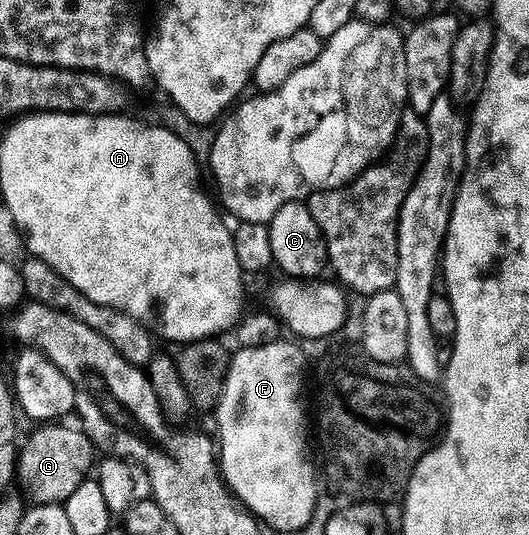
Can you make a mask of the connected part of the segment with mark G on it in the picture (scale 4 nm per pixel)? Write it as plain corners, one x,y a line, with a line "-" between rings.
42,423
37,426
38,429
26,442
21,442
20,448
16,453
16,481
22,484
21,492
33,504
56,504
65,503
68,495
72,495
72,491
76,491
76,487
80,487
80,483
84,483
92,473
96,465
96,446
90,437
82,432
81,428
74,429
70,423

